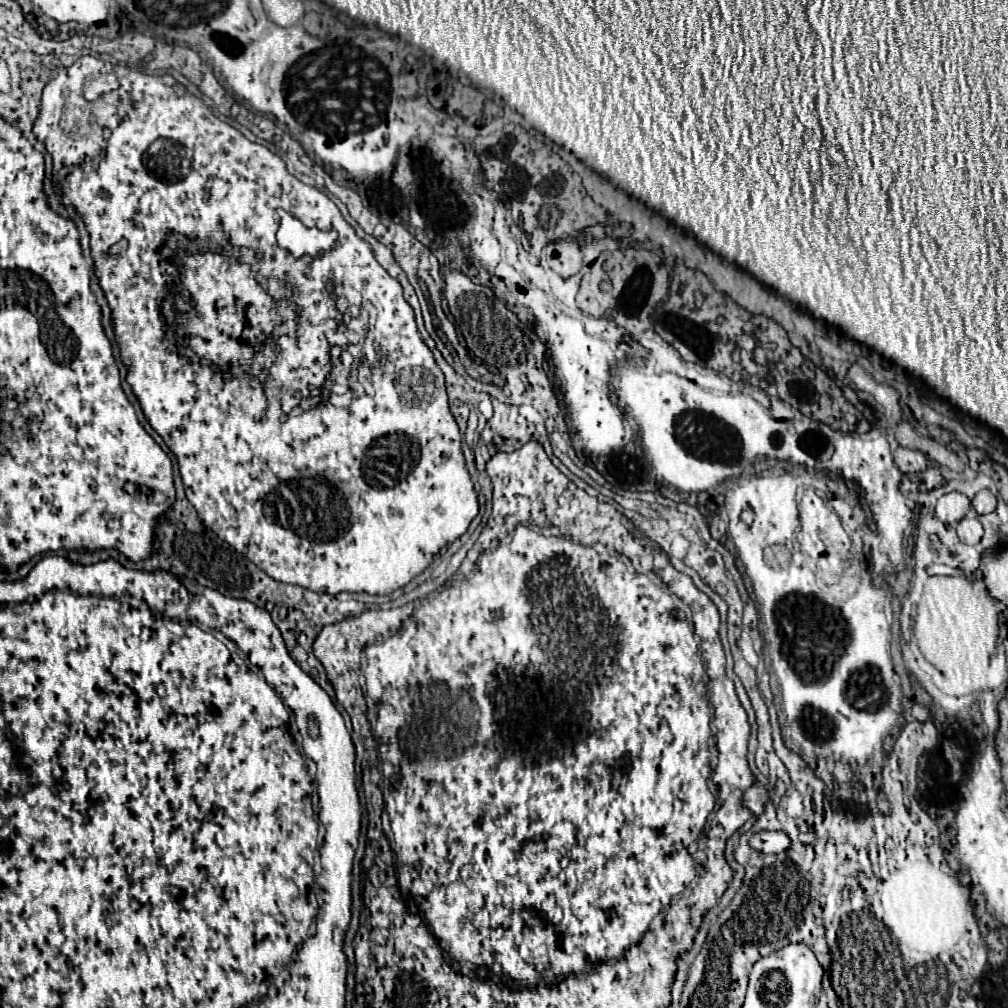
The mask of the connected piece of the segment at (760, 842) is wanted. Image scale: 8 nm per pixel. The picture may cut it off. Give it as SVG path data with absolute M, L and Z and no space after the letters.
M760 831L750 839L750 847L766 855L776 855L790 847L790 839L780 831Z

